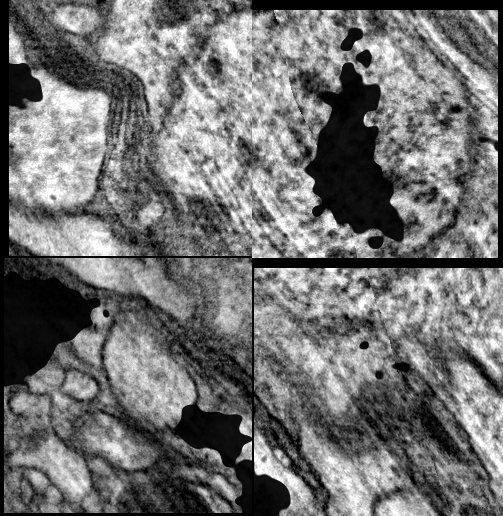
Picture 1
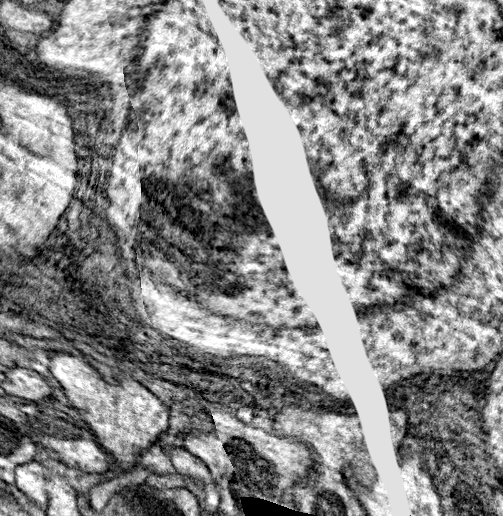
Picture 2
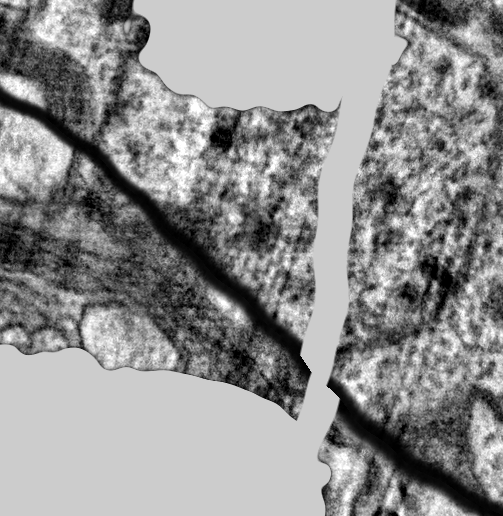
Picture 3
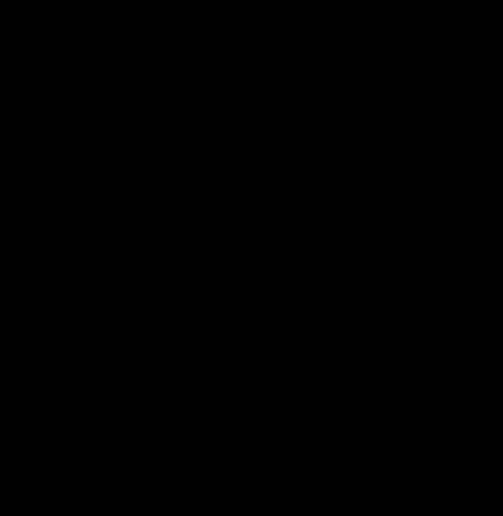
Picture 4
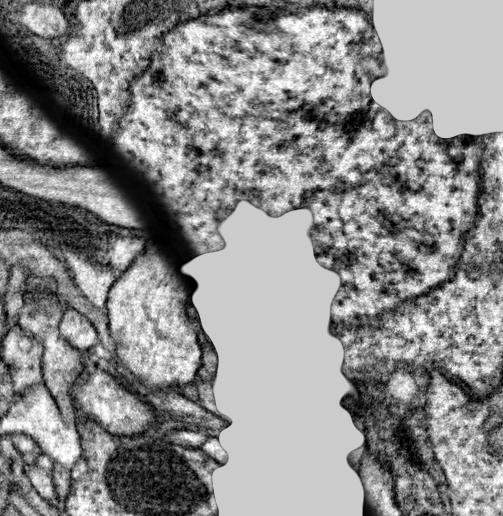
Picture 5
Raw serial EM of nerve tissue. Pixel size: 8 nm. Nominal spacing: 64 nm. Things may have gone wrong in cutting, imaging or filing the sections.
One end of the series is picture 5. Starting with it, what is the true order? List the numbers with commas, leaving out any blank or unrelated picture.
5, 1, 3, 2

